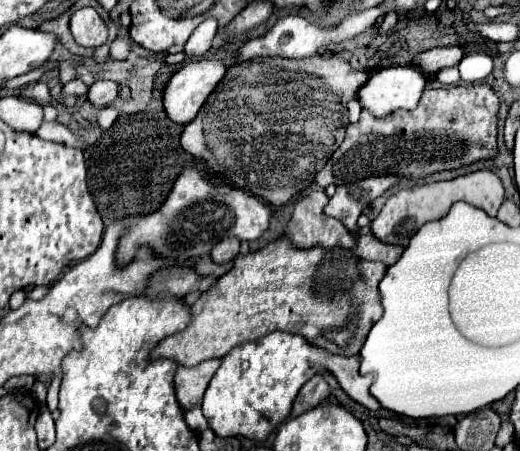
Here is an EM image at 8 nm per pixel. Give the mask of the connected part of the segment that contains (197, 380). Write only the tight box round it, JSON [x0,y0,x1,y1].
[175,359,221,411]

